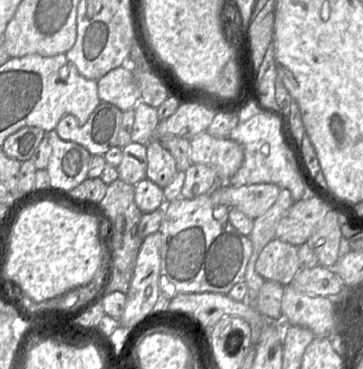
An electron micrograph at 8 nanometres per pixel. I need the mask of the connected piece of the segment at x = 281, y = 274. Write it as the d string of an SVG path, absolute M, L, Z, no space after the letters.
M273 238L260 252L255 269L266 281L289 286L300 269L298 247Z

